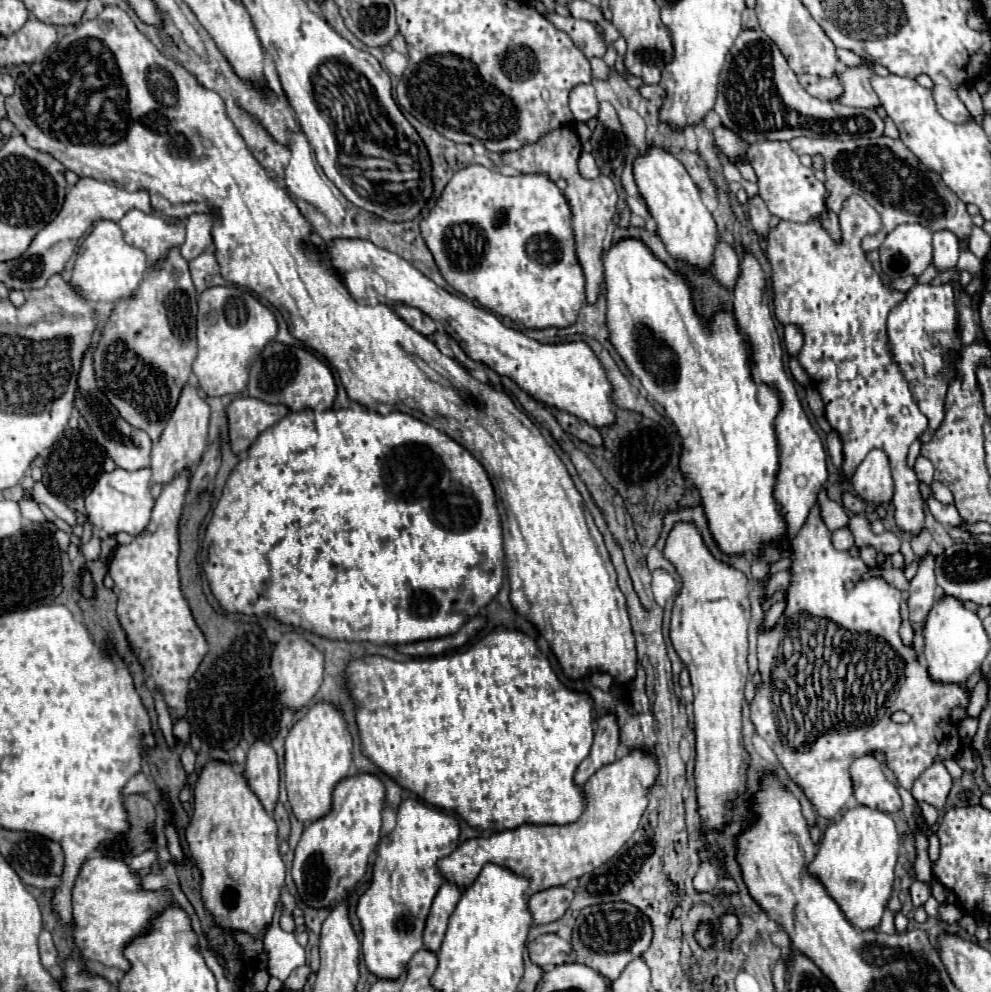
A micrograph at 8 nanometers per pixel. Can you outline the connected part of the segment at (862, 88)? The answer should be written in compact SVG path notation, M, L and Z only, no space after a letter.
M869 62L845 68L839 76L841 76L843 94L841 94L841 100L835 100L835 102L845 106L857 106L857 108L879 106L879 98L871 88L873 68L869 66Z

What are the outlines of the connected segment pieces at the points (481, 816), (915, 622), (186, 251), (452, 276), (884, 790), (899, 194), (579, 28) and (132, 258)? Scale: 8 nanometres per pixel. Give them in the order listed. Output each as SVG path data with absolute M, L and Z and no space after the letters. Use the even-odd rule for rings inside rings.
M493 630L489 636L473 644L463 654L443 654L433 658L409 660L409 662L393 662L383 656L363 656L361 660L353 660L347 664L347 690L355 704L355 722L361 738L361 752L391 780L395 780L401 788L417 794L427 804L443 808L447 812L457 812L471 828L479 832L503 832L505 828L517 828L525 822L531 824L571 824L585 810L585 800L581 794L581 786L573 784L573 774L577 766L587 758L591 742L593 742L593 702L587 694L567 690L555 676L549 666L549 660L541 654L535 640L517 630Z
M925 556L917 576L911 580L909 586L909 624L913 626L913 630L923 632L925 620L929 610L935 604L935 594L937 594L937 584L935 584L935 572L933 572L933 556Z
M191 214L187 218L187 238L179 248L185 260L197 258L201 252L207 252L211 246L211 216L209 214Z
M467 166L459 172L455 172L453 180L445 186L441 198L437 200L437 204L433 206L433 210L429 212L427 218L423 218L421 222L421 232L423 238L443 274L443 278L461 294L465 294L467 298L471 298L473 302L477 302L479 306L499 314L499 316L509 316L515 322L521 322L525 328L565 328L575 324L577 314L581 310L581 306L585 304L585 276L581 272L581 264L577 260L577 252L575 252L575 236L573 236L573 228L571 228L571 208L569 202L565 198L565 194L557 188L557 184L545 176L543 172L533 172L533 174L519 174L519 176L503 176L497 170L489 170L485 166Z
M871 754L857 758L851 764L849 772L851 772L853 792L857 802L883 812L901 810L901 798L895 786L887 782L881 764Z
M799 136L797 140L789 140L789 146L797 154L821 156L825 160L825 168L823 168L825 188L827 188L825 206L829 210L839 214L845 198L849 198L851 194L859 194L861 198L867 198L867 202L881 214L883 220L883 230L879 232L879 236L875 236L877 244L881 244L881 240L903 222L913 222L913 224L925 222L925 226L931 232L949 230L959 240L969 240L973 222L965 210L965 204L957 198L955 192L949 194L947 184L941 180L937 172L935 172L935 188L933 188L933 182L929 184L929 170L917 160L917 156L913 156L909 148L905 148L901 140L883 136L883 140L841 142L841 140Z
M583 22L583 24L565 24L563 30L567 34L571 34L573 44L587 56L587 58L593 58L593 56L603 56L605 50L607 50L607 44L603 40L601 34L597 34L593 22Z
M99 220L79 246L69 284L73 284L73 288L77 288L77 292L81 292L81 296L85 296L85 300L89 302L115 302L137 290L145 270L147 256L139 248L125 242L123 232L115 222Z

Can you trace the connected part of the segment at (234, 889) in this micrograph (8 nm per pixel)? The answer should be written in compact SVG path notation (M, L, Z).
M209 762L203 768L195 784L195 812L185 836L203 876L201 896L207 912L213 916L213 922L231 934L247 932L253 938L263 936L271 924L281 888L285 884L285 864L279 854L275 820L265 812L257 796L249 790L245 776L241 772L235 772L231 764Z

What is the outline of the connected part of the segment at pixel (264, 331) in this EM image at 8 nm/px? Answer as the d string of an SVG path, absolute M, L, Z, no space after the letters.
M213 286L207 288L199 296L199 312L197 312L197 340L199 340L199 354L193 364L193 374L199 380L199 388L207 396L225 396L225 394L241 394L247 388L251 360L265 348L269 340L277 334L275 316L265 308L257 298L253 298L247 290L239 286Z

